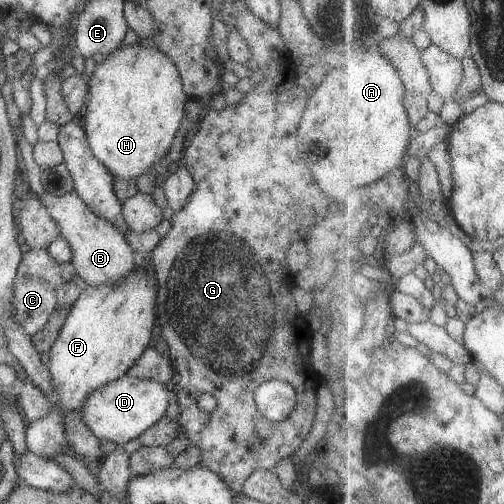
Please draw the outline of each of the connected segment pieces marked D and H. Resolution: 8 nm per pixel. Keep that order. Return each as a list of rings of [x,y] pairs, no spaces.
[[[124,375],[97,388],[84,401],[80,412],[82,422],[99,441],[108,440],[122,446],[129,440],[137,439],[147,428],[165,416],[171,400],[176,400],[176,395],[169,392],[164,383]]]
[[[135,42],[129,46],[119,46],[107,54],[105,60],[95,66],[86,82],[89,96],[83,131],[90,152],[114,179],[134,182],[137,177],[153,170],[154,164],[160,163],[172,145],[175,132],[184,125],[184,103],[189,99],[183,93],[178,71],[167,56]]]

